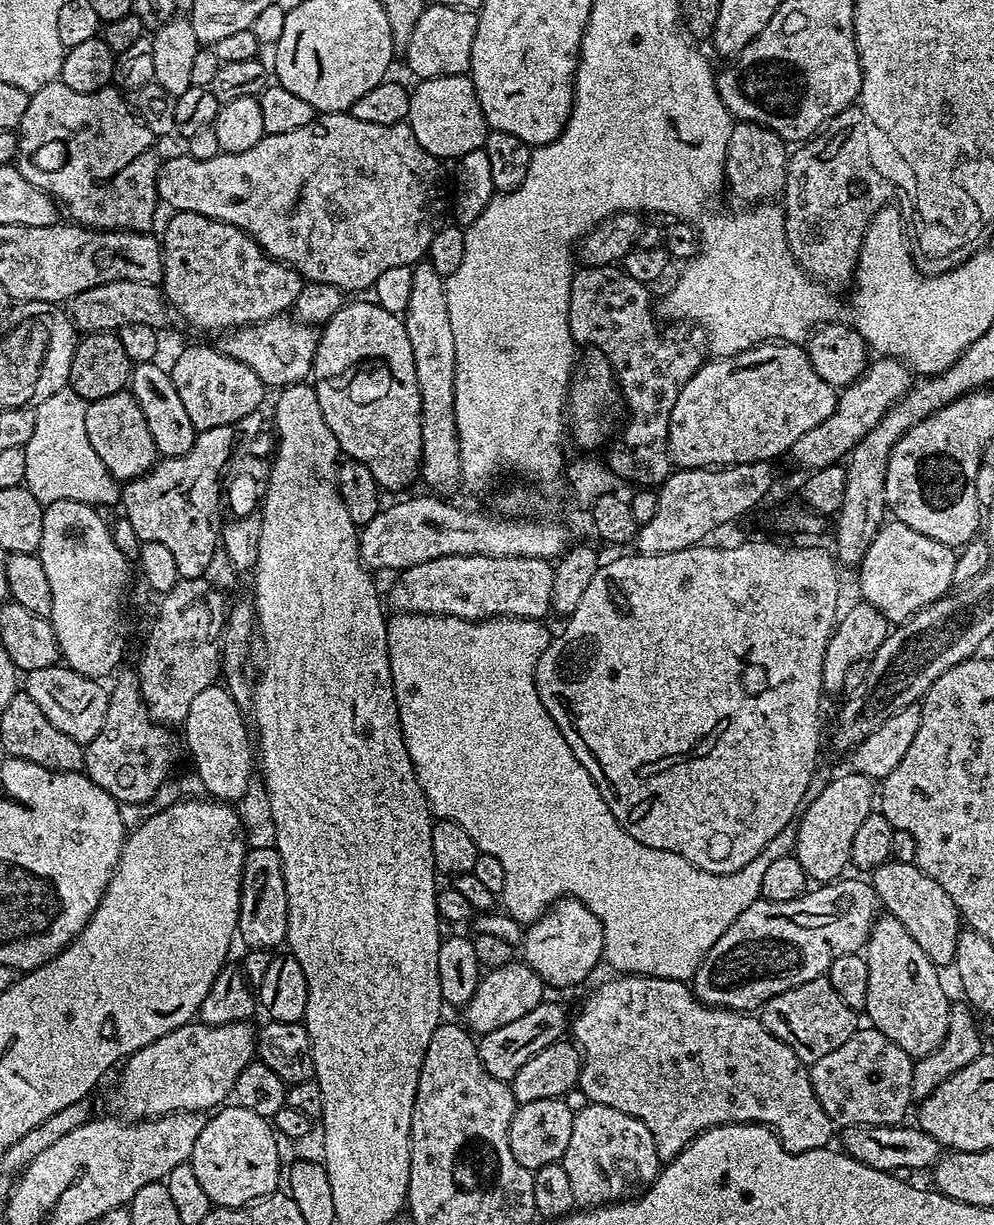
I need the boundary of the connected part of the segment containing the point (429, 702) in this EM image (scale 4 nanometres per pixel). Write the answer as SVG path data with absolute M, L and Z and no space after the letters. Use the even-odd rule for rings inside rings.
M405 612L393 615L388 620L388 661L392 685L396 695L396 705L400 715L402 738L406 742L408 757L412 763L414 774L422 786L428 806L433 817L442 820L453 820L474 838L477 853L494 854L498 862L502 862L502 870L506 870L506 886L502 893L504 908L520 923L527 926L540 917L541 912L558 900L571 898L581 900L587 908L604 923L604 955L603 963L617 968L620 974L638 976L660 976L663 980L691 981L698 970L702 958L726 934L726 930L736 921L742 910L750 907L755 900L761 899L762 878L766 875L766 866L770 866L773 857L765 854L754 858L742 870L731 872L729 876L716 876L712 872L702 872L695 868L686 858L666 850L654 850L650 846L642 846L624 827L610 814L610 806L598 794L598 786L594 786L594 778L586 774L586 766L574 758L574 750L566 746L566 738L562 738L562 730L550 718L548 708L528 708L529 688L536 682L538 658L548 649L553 633L548 632L547 623L538 620L527 620L521 616L494 616L490 620L463 620L453 616L424 616L420 612Z

